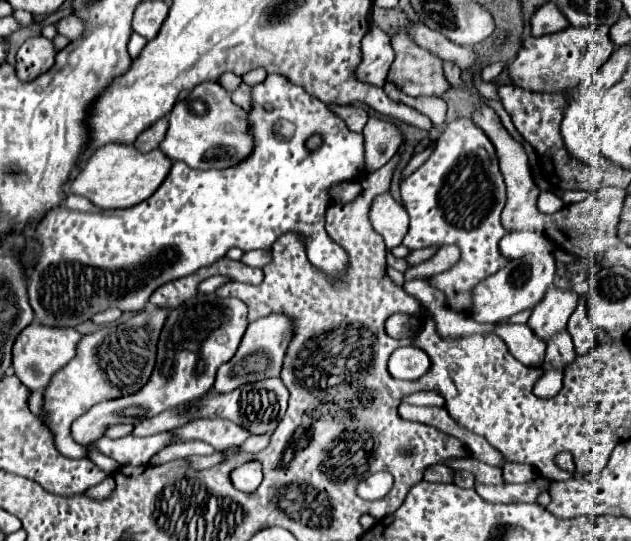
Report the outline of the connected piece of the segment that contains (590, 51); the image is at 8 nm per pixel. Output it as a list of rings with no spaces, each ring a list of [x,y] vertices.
[[[569,26],[561,32],[547,34],[547,36],[529,36],[517,58],[509,64],[507,72],[515,86],[529,90],[529,92],[563,92],[569,88],[575,88],[579,82],[591,78],[593,72],[597,72],[615,50],[615,44],[611,42],[607,34],[607,26],[599,28],[575,28]]]

